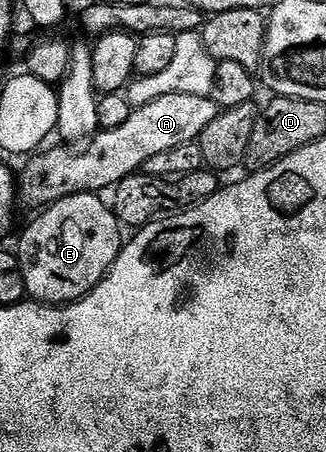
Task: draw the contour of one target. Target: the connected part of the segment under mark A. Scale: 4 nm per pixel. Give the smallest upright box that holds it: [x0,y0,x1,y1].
[18,95,221,211]

